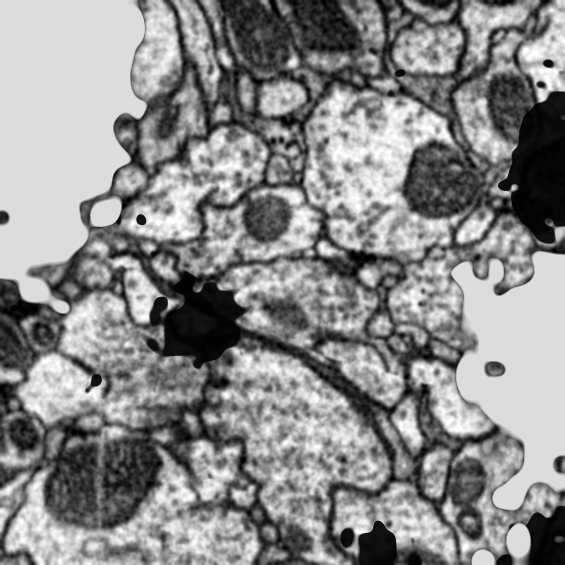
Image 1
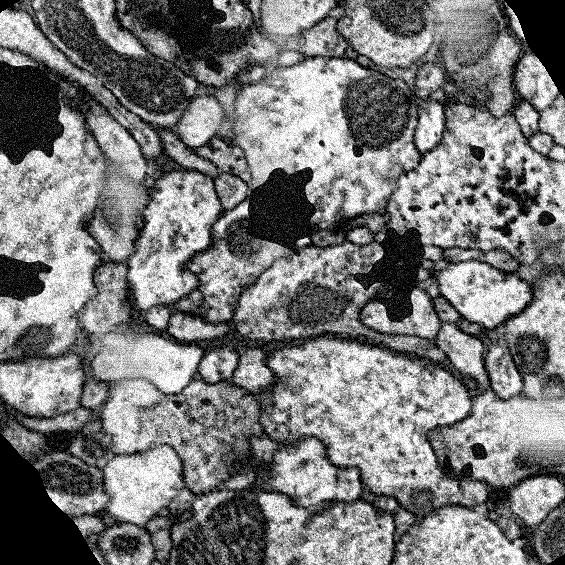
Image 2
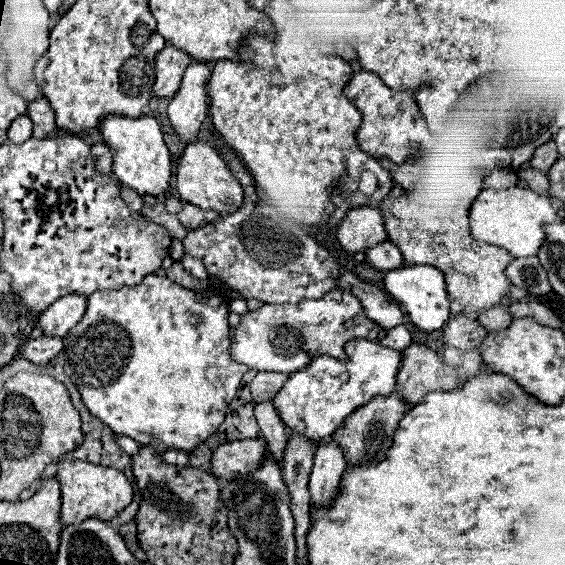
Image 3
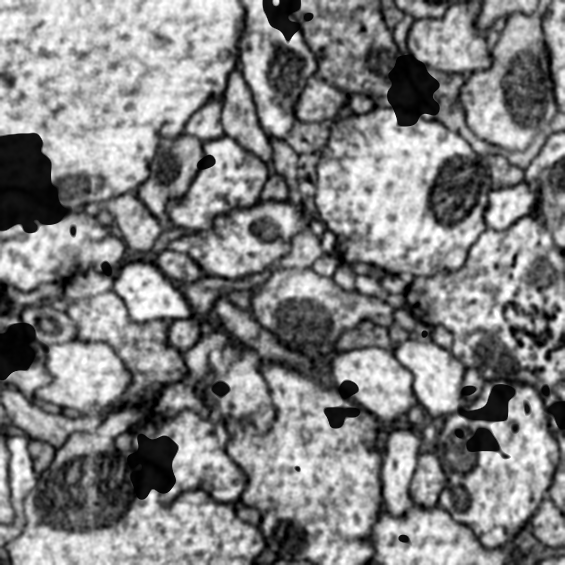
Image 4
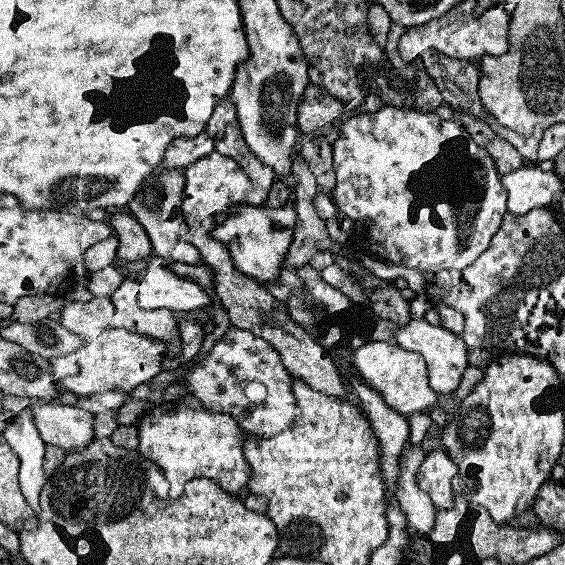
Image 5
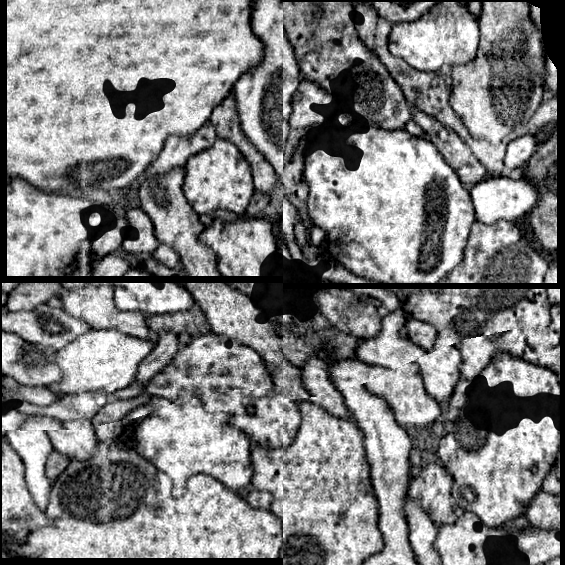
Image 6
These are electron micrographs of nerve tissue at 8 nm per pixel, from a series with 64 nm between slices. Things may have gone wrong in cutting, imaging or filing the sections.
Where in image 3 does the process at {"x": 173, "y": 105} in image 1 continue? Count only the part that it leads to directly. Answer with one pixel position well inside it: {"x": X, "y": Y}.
{"x": 365, "y": 434}

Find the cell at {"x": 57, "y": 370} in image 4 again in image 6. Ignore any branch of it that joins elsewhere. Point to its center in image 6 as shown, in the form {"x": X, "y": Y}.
{"x": 101, "y": 361}

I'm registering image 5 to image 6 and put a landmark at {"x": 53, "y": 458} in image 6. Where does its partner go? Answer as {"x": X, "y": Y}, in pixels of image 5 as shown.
{"x": 49, "y": 459}

